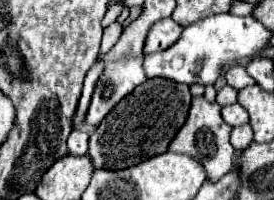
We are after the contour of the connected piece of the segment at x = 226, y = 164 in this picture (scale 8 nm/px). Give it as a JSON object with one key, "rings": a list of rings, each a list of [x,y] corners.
{"rings":[[[194,97],[186,125],[178,131],[178,137],[174,137],[168,151],[184,153],[184,155],[196,159],[204,167],[208,181],[216,183],[220,177],[224,177],[234,167],[236,151],[230,145],[230,127],[222,121],[218,103],[208,103],[204,97]]]}

